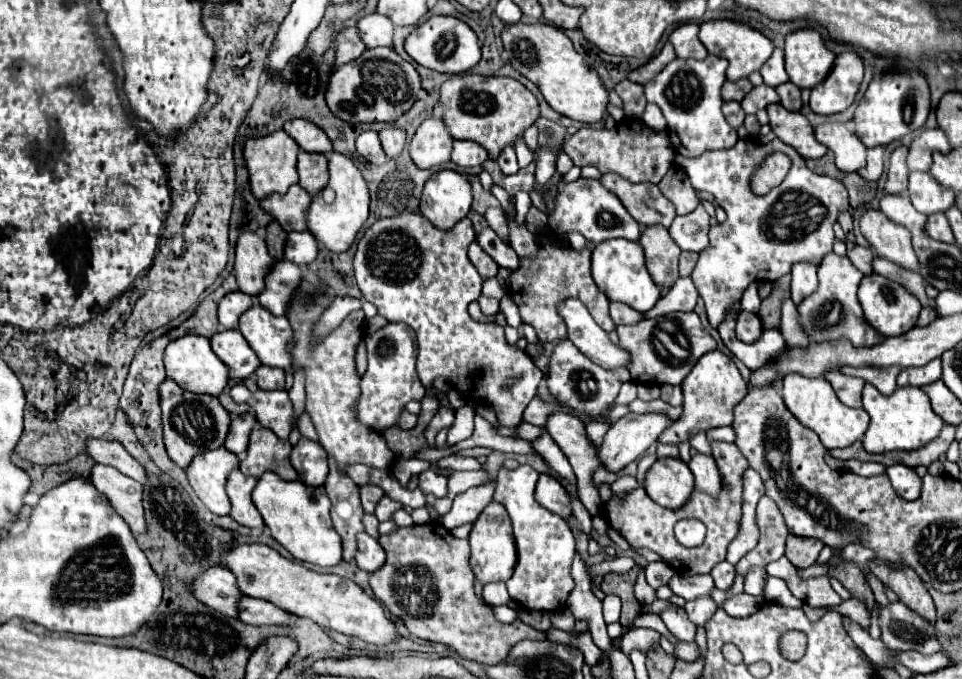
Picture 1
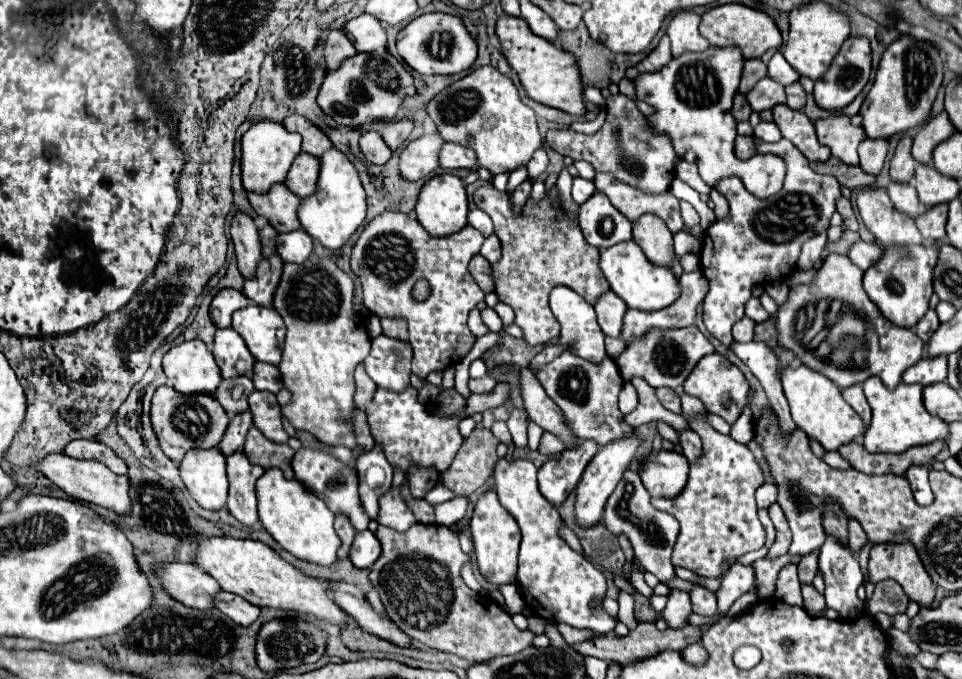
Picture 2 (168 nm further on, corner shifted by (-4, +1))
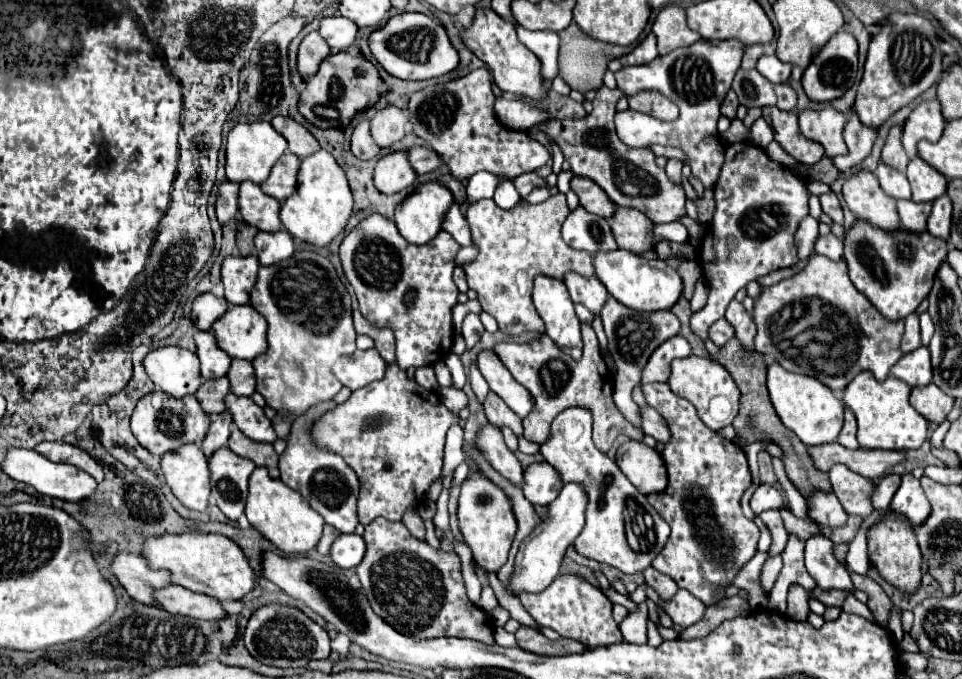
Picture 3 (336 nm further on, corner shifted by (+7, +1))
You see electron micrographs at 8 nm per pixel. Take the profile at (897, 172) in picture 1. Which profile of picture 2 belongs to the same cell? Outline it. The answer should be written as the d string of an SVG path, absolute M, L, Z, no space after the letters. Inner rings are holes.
M902 136L896 146L894 158L890 162L890 178L894 182L912 182L912 176L914 176L914 170L918 164L916 164L916 160L912 160L910 148L912 148L912 138Z

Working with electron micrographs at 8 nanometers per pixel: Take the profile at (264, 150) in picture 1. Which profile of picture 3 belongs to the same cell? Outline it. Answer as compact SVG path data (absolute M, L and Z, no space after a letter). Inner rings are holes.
M257 122L257 124L235 124L233 130L227 136L227 178L233 182L251 180L255 184L263 184L273 168L273 164L287 152L285 138L277 134L277 130L269 122Z

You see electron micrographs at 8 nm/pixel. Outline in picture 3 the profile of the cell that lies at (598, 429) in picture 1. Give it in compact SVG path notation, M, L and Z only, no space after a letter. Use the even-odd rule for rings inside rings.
M535 462L525 468L523 494L531 504L543 504L543 506L551 504L561 492L561 488L563 488L561 476L557 476L551 464Z

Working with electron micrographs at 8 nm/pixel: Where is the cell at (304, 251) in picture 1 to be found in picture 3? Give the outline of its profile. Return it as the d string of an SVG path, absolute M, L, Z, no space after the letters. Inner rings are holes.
M279 230L279 232L259 232L255 236L255 248L257 248L257 258L261 266L271 266L281 260L287 260L295 252L295 242L289 232Z

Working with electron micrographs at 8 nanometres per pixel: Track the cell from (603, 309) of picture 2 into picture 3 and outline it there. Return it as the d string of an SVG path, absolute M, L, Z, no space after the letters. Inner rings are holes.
M569 272L565 274L563 278L569 294L571 294L571 300L575 304L583 304L585 308L589 308L593 314L601 314L601 308L605 306L609 294L607 294L607 288L599 282L597 276L591 276L591 278L583 278L575 272Z

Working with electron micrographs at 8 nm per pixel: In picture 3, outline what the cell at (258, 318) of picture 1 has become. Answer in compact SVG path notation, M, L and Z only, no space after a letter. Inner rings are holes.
M233 306L215 324L217 344L231 358L253 360L267 348L265 318L253 306Z

